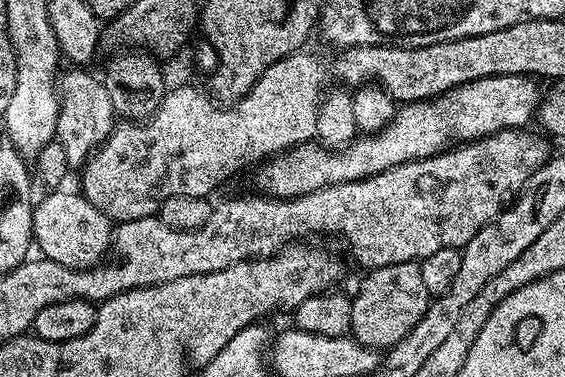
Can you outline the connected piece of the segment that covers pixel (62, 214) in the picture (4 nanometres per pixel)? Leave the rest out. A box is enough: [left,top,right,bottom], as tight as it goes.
[33,191,113,269]

